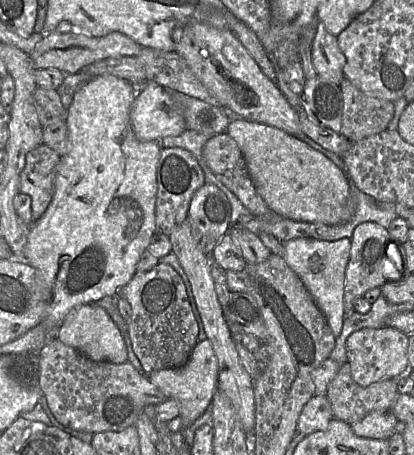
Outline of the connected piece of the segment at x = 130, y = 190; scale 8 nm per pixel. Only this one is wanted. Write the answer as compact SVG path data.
M103 75L89 79L75 94L73 102L66 114L68 128L68 152L61 157L54 179L54 194L44 215L30 226L27 243L23 252L23 260L36 271L36 281L43 288L48 289L48 304L46 316L39 324L45 329L57 329L75 307L96 303L104 297L117 294L118 290L126 285L136 273L136 266L141 254L146 250L151 237L156 230L155 204L156 204L156 167L161 152L161 141L139 140L132 128L130 113L136 99L137 91L142 85L132 83L113 75Z

